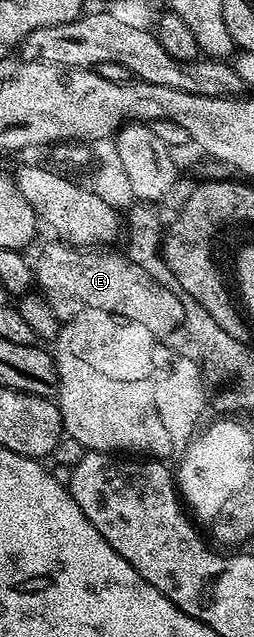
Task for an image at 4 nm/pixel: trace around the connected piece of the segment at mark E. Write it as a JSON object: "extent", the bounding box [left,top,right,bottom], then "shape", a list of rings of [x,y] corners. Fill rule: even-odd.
{"extent":[33,241,183,335],"shape":[[[54,241],[47,242],[40,248],[39,255],[33,258],[33,269],[38,293],[43,295],[43,299],[49,304],[49,308],[53,308],[58,318],[66,320],[86,310],[100,310],[114,314],[116,318],[136,322],[148,335],[174,335],[178,331],[183,319],[179,295],[157,284],[157,281],[153,280],[153,277],[149,276],[143,268],[139,268],[133,260],[127,258],[126,253],[119,251],[118,254],[117,251],[111,250],[115,248],[73,246],[70,242]]]}

